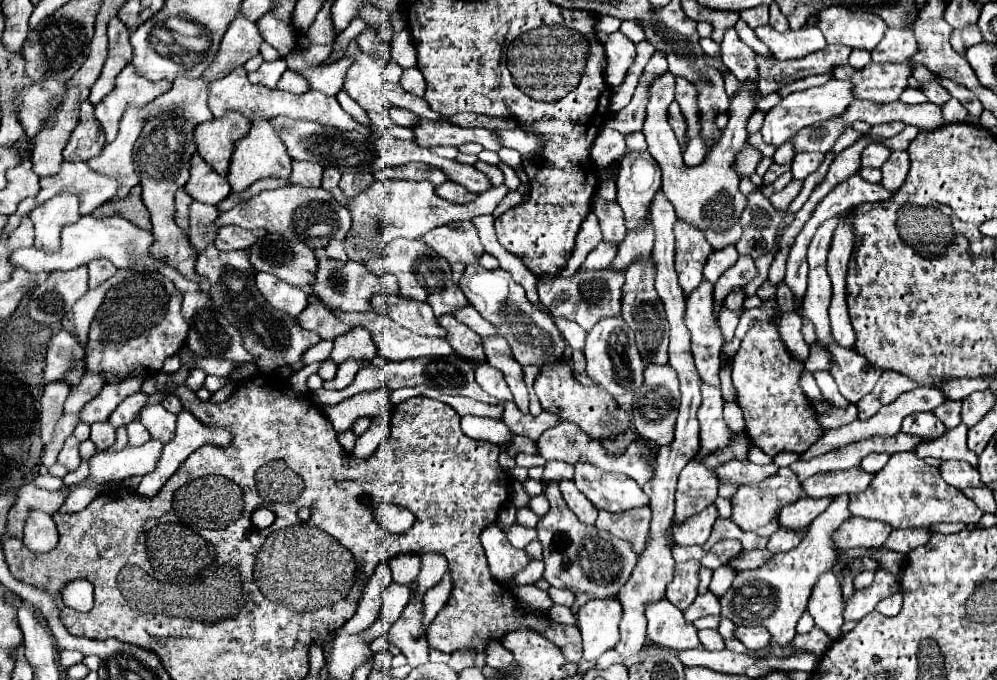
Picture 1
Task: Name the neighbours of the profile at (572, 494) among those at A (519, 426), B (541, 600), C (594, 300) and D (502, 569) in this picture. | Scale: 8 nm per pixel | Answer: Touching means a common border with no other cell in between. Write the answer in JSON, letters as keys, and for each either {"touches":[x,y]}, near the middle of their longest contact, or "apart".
{"A":"apart","B":"apart","C":"apart","D":"apart"}

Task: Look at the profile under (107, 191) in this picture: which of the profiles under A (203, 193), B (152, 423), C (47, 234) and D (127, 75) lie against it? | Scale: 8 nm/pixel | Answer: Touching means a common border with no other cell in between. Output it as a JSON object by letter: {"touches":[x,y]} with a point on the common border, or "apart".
{"A":"apart","B":"apart","C":{"touches":[63,193]},"D":"apart"}

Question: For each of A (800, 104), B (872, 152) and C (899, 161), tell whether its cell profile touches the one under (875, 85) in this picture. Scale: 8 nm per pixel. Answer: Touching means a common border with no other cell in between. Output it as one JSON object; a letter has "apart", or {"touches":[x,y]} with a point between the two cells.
{"A":{"touches":[848,81]},"B":"apart","C":"apart"}

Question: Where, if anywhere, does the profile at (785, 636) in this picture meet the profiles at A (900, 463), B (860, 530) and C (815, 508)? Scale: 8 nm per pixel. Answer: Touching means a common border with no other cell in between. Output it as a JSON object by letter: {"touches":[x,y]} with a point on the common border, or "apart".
{"A":{"touches":[848,506]},"B":{"touches":[835,532]},"C":{"touches":[822,512]}}

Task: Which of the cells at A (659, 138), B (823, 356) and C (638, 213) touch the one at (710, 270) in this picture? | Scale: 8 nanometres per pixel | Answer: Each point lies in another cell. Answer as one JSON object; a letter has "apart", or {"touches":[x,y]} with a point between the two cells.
{"A":{"touches":[723,246]},"B":"apart","C":"apart"}

